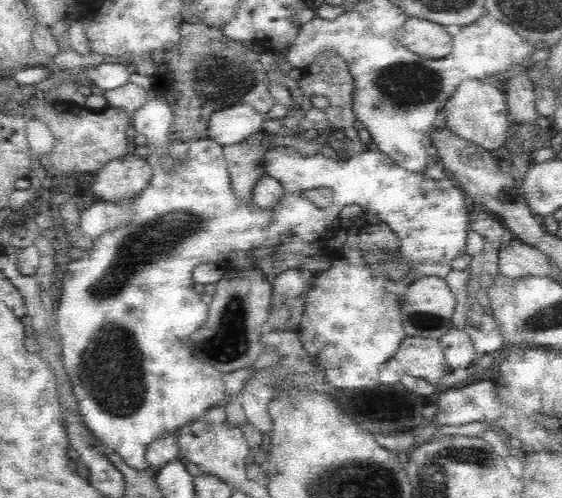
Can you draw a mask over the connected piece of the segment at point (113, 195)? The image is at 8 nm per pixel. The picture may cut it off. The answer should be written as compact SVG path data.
M144 152L128 154L114 162L108 162L96 172L92 192L102 202L114 202L116 206L128 206L138 194L152 182L154 168L148 164Z

